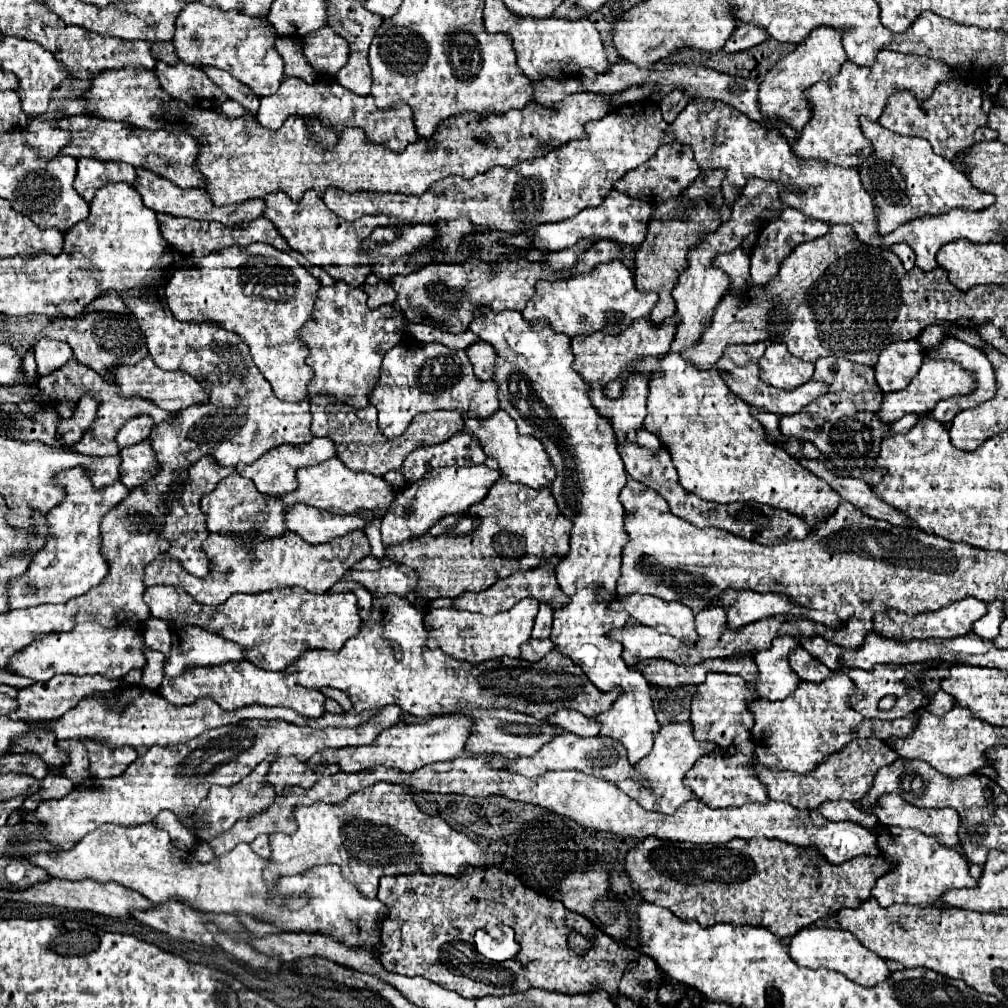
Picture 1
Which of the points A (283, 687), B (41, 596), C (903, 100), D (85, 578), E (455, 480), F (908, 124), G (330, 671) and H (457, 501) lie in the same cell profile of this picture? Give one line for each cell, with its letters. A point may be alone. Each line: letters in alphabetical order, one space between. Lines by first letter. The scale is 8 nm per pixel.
A
B D
C F
E H
G

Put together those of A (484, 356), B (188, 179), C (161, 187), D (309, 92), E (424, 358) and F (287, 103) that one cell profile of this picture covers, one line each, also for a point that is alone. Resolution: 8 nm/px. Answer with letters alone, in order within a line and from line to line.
A
B
C
D F
E

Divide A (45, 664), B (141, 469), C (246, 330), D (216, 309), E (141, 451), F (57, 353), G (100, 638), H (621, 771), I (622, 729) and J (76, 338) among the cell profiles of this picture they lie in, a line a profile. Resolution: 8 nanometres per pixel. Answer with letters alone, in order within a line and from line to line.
A G
B E
C D
F
H
I
J

